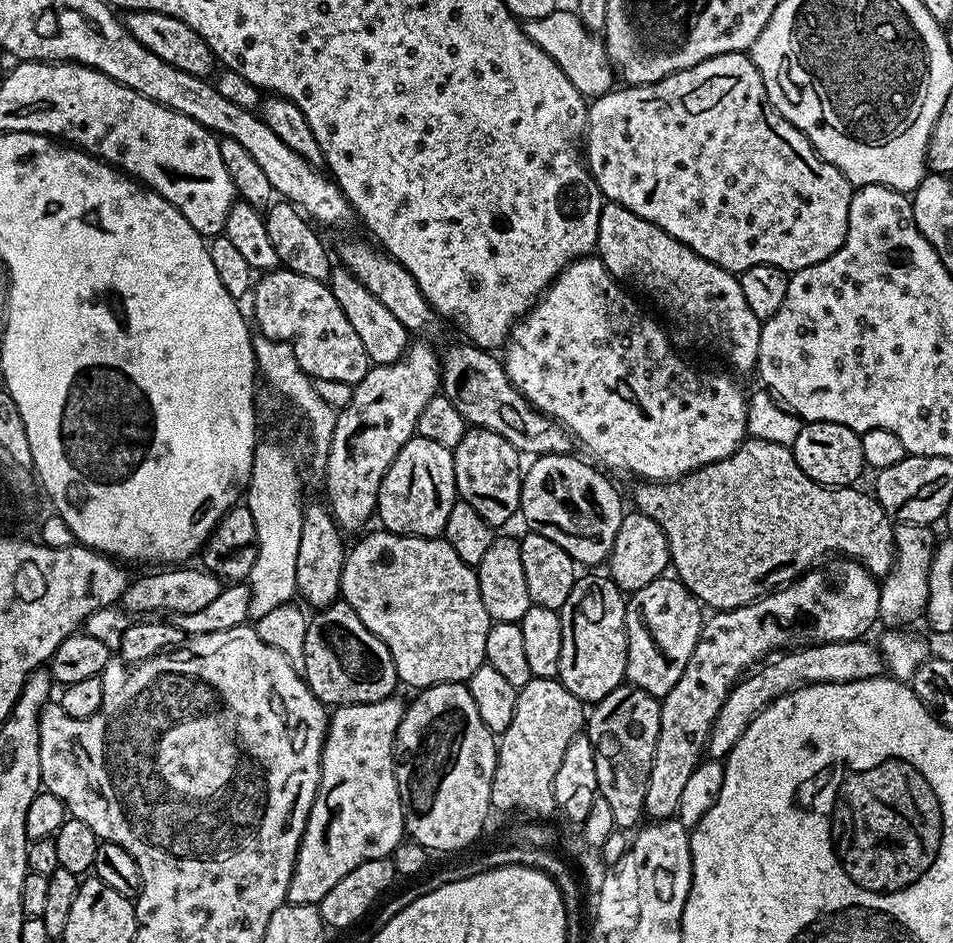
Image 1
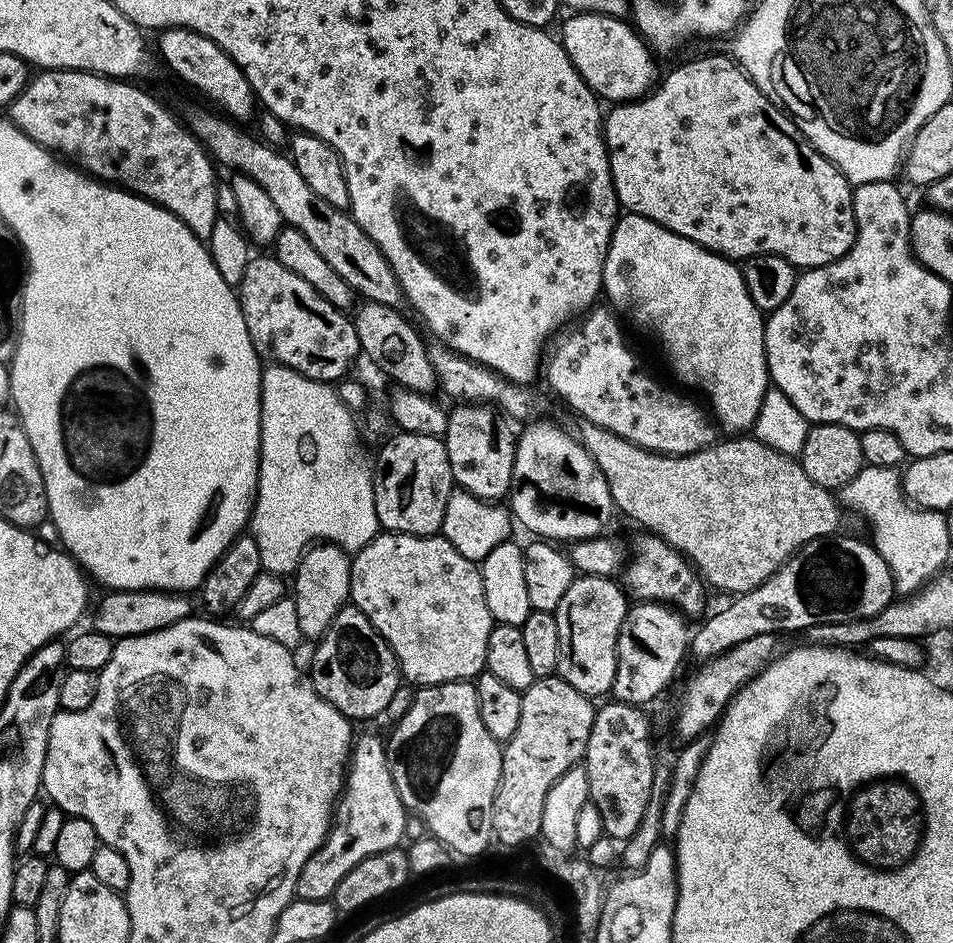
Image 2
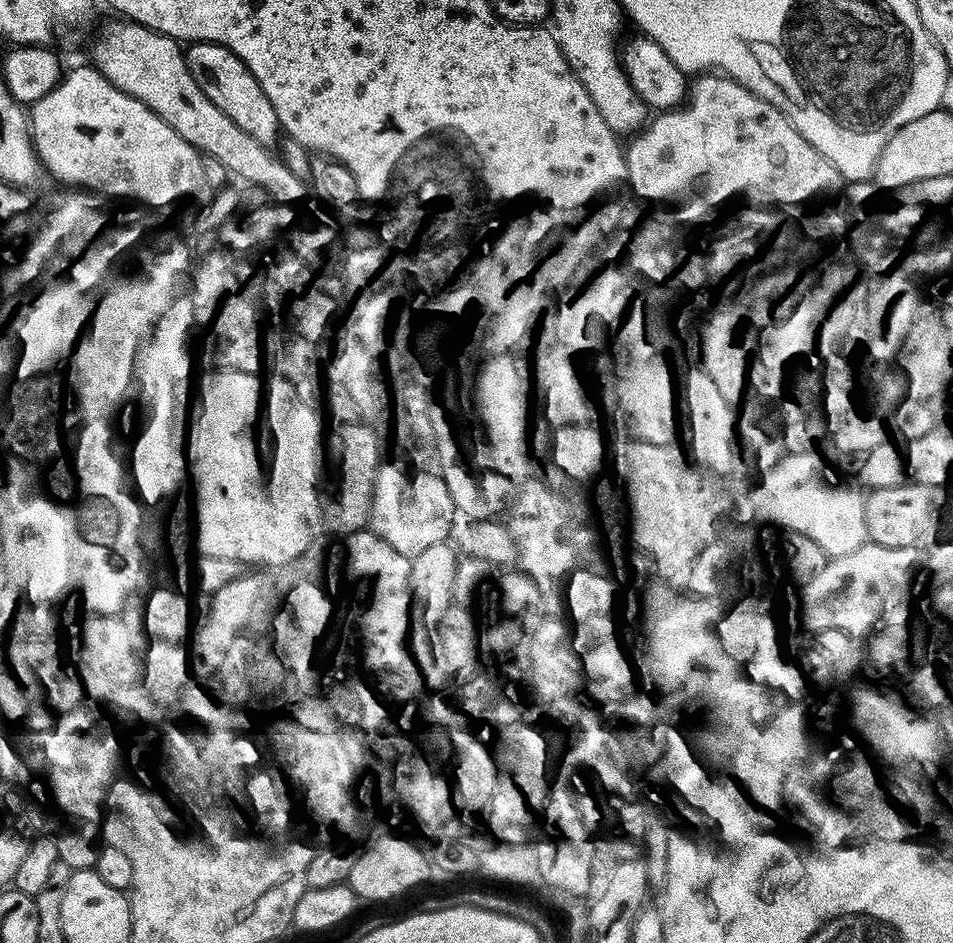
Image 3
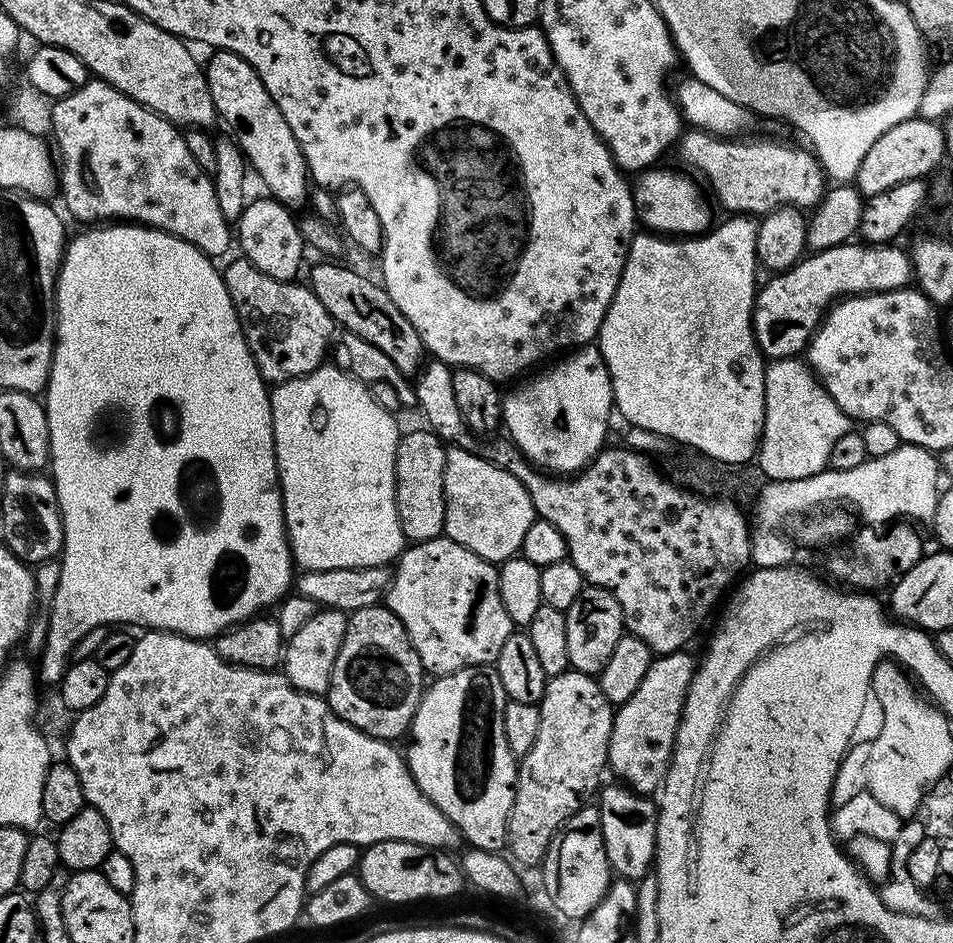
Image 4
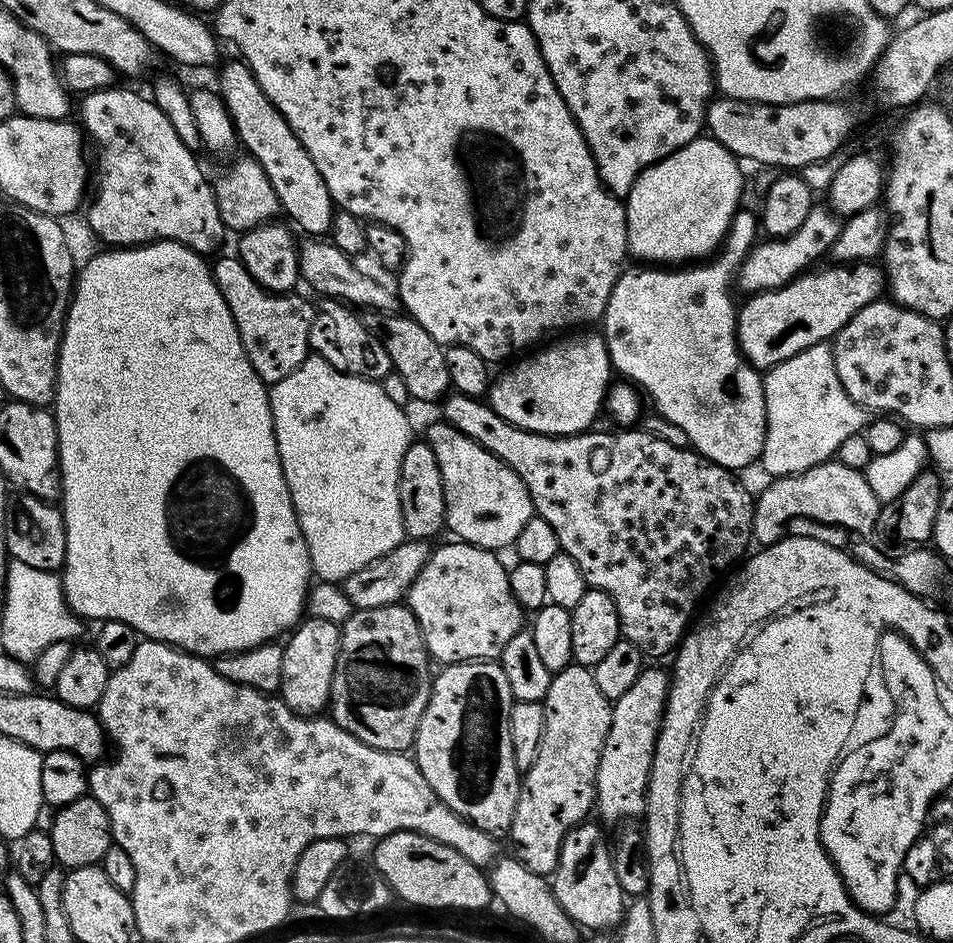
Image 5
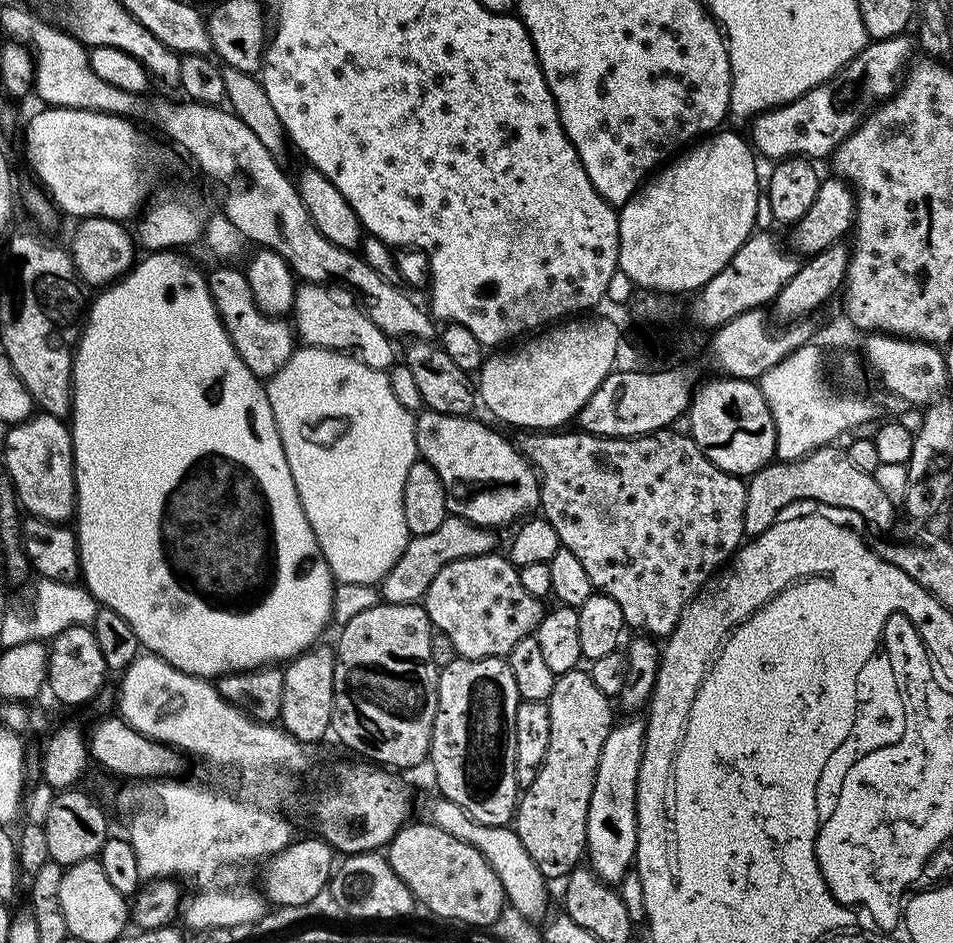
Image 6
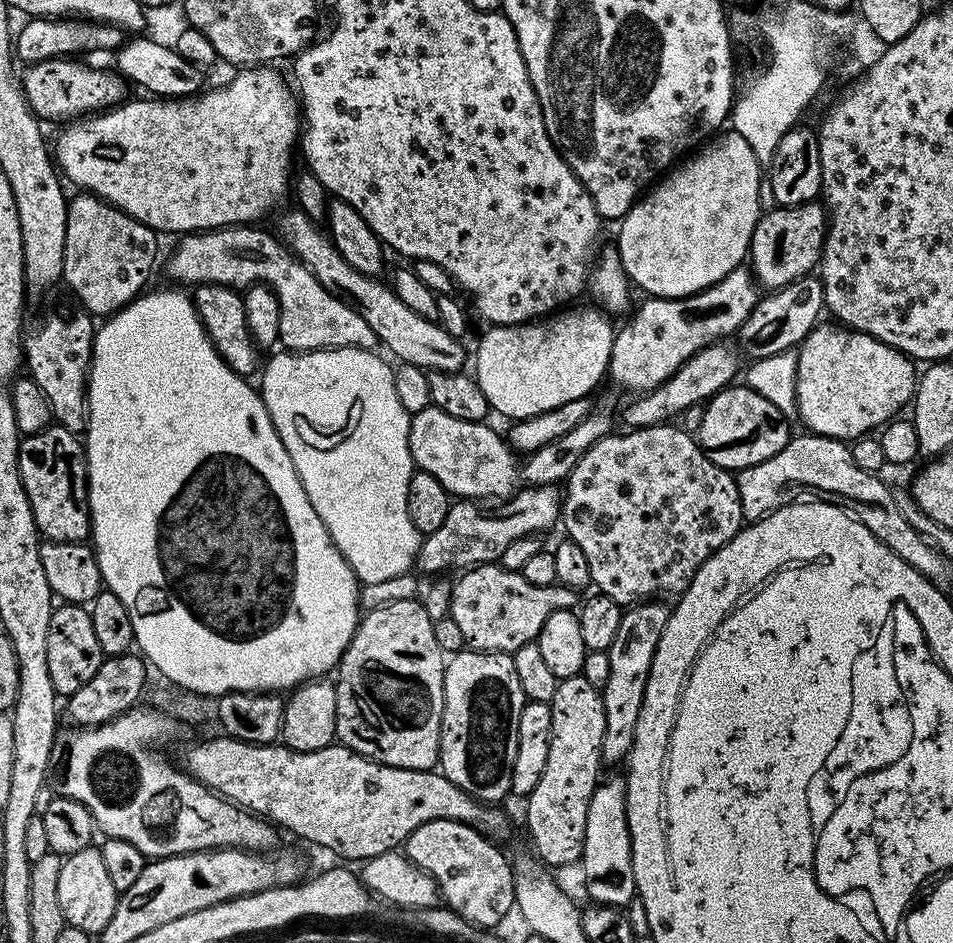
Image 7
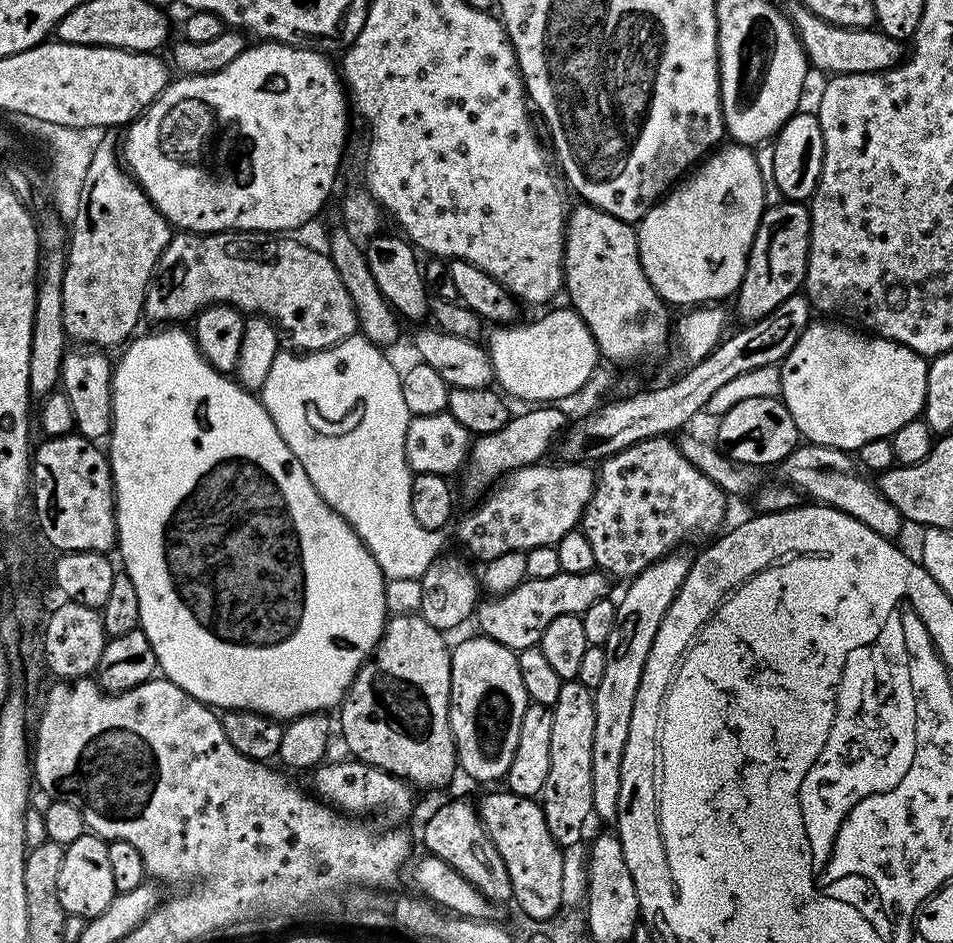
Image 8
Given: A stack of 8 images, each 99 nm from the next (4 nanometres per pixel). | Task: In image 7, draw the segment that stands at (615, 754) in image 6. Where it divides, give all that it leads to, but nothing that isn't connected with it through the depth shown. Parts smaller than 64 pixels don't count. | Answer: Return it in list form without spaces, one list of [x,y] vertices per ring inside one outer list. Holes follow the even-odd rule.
[[[607,776],[597,783],[590,798],[590,810],[586,814],[586,838],[578,864],[584,867],[584,888],[588,891],[589,901],[592,904],[607,904],[609,908],[620,908],[632,903],[636,896],[636,883],[626,818],[625,777]]]

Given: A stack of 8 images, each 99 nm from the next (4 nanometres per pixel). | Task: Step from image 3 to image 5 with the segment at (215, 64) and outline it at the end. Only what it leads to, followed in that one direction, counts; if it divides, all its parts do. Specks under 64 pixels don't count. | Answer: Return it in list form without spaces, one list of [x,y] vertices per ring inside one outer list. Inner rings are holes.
[[[235,59],[221,70],[218,91],[236,127],[237,141],[245,144],[247,155],[258,161],[262,170],[266,170],[266,178],[270,178],[270,186],[274,186],[274,194],[278,194],[283,215],[288,215],[302,231],[309,232],[309,237],[327,237],[332,231],[334,205],[326,182],[322,182],[322,174],[318,174],[314,158],[306,154],[286,118],[282,118],[270,98],[266,98],[247,64],[243,59]]]

